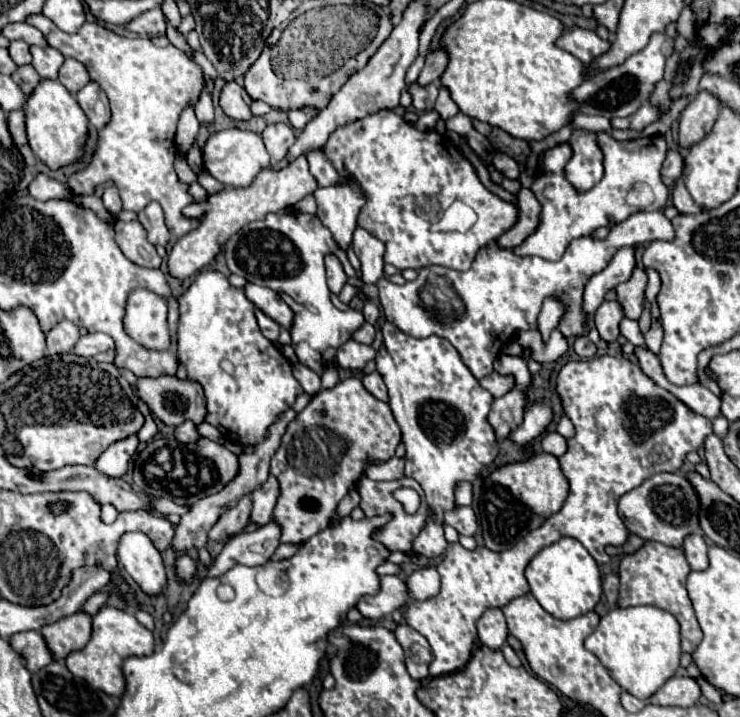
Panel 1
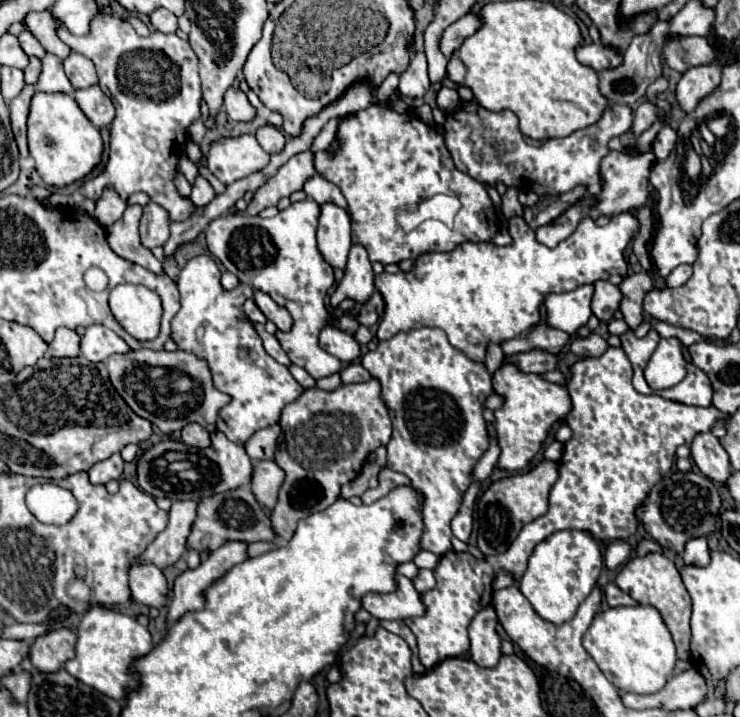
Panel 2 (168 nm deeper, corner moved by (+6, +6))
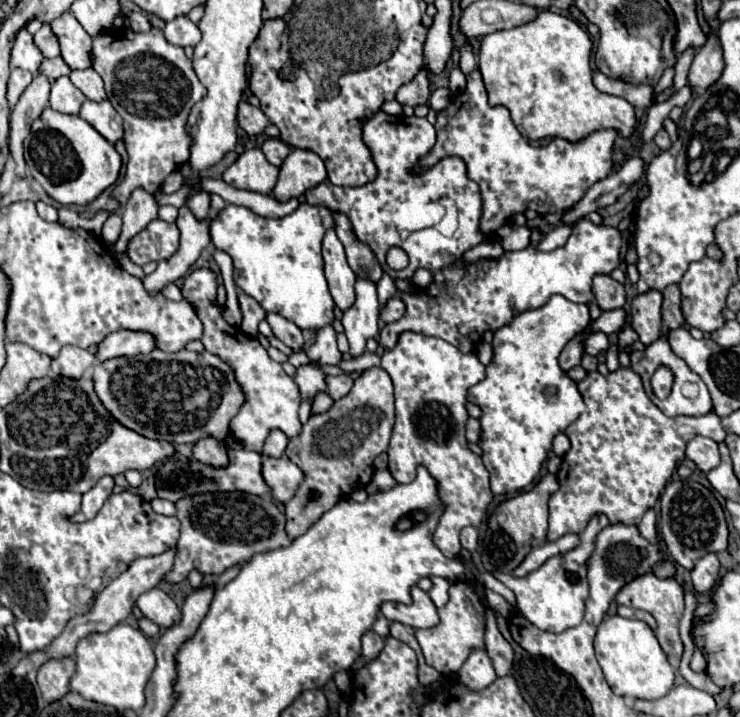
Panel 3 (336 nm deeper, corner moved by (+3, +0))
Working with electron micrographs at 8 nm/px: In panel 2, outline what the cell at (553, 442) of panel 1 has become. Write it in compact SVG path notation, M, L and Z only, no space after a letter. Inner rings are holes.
M553 441L553 443L549 443L547 447L545 447L545 459L551 459L551 461L559 461L561 459L561 455L563 455L563 445L559 443L559 441Z

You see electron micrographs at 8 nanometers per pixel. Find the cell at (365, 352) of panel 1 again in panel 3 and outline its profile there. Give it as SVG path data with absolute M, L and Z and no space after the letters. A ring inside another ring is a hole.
M324 325L324 329L314 331L314 343L306 349L306 355L324 365L338 365L342 353L336 347L336 331L332 325Z

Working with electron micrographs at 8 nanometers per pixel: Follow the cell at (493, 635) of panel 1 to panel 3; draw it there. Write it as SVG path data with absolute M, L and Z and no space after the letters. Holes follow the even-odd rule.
M484 649L472 651L470 657L460 667L460 671L456 673L456 681L460 681L460 685L464 685L466 689L472 689L472 691L480 691L480 689L488 687L494 679L496 679L494 667Z

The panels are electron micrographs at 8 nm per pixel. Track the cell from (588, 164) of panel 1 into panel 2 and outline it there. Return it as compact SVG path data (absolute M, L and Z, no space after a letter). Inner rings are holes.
M461 103L461 107L455 113L447 115L447 123L445 127L445 143L447 149L453 155L453 161L457 165L459 171L469 173L473 179L479 181L487 181L489 185L495 185L497 181L503 181L505 185L515 185L523 191L535 191L537 195L561 195L567 193L579 185L587 187L591 195L601 191L601 181L599 181L599 161L609 153L607 143L611 137L623 135L631 129L631 121L633 121L633 111L627 105L611 105L603 111L603 115L599 117L597 123L579 129L575 133L571 133L569 137L563 139L549 139L539 147L527 145L521 137L521 131L517 127L517 119L511 111L501 111L501 113L491 113L483 107L479 107L477 103Z

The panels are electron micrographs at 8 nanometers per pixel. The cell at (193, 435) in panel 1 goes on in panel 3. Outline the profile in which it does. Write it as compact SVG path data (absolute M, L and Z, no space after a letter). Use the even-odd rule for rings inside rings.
M204 437L194 445L194 459L212 467L226 467L228 465L226 443L216 441L214 437Z

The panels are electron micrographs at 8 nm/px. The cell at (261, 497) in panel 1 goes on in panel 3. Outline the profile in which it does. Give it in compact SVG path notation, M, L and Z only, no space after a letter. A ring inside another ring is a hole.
M286 455L282 457L264 457L262 461L262 475L272 489L272 497L280 503L286 503L294 497L300 481L304 481L302 469L292 463Z

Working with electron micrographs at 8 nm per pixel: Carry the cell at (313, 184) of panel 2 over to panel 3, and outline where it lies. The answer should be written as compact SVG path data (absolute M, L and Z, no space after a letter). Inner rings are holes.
M334 213L334 219L336 219L336 235L346 249L348 265L352 267L356 277L378 283L380 277L384 275L384 271L382 271L378 259L374 257L374 251L368 249L368 245L358 241L358 237L352 233L352 227L350 227L350 221L346 215Z

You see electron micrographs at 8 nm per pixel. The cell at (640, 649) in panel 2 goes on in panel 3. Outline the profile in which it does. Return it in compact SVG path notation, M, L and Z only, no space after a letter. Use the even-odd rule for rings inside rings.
M620 615L606 617L594 639L596 659L604 671L604 679L616 695L634 699L660 699L674 685L674 669L666 659L654 631L638 619L624 619Z

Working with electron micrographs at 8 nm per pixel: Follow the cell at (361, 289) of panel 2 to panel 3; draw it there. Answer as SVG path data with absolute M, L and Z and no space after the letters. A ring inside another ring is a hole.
M356 281L356 303L344 311L342 327L350 345L350 357L360 357L366 351L366 341L378 335L378 297L372 281Z

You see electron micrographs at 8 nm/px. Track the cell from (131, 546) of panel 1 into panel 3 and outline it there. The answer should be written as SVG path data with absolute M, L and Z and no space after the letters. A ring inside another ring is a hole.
M158 587L142 593L136 601L138 609L142 611L142 615L146 619L150 619L152 623L156 623L158 627L172 627L176 625L176 621L180 621L180 609L178 605Z

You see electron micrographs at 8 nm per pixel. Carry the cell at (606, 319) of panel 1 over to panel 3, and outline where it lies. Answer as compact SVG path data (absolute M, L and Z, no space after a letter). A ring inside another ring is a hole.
M596 275L592 281L592 291L594 291L596 303L602 311L618 309L618 307L624 307L624 303L626 303L624 285L614 281L610 275Z

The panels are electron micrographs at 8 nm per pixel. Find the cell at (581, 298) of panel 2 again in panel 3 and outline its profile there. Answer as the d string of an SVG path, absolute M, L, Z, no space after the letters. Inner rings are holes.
M552 295L550 301L548 301L546 305L542 305L540 309L530 309L528 313L518 313L508 325L504 325L504 327L500 327L498 331L494 331L494 339L492 339L494 357L492 357L490 365L486 367L486 377L484 377L484 381L480 381L480 383L476 383L476 385L472 385L472 387L468 389L468 401L474 403L474 405L478 405L480 411L482 411L482 415L480 415L480 441L478 441L478 445L480 445L480 449L482 449L482 455L480 455L480 457L482 457L482 463L484 463L484 467L486 467L488 473L490 473L490 487L492 487L492 493L494 493L494 495L518 493L518 491L526 489L528 485L532 485L532 481L534 481L536 475L540 473L540 467L542 467L542 463L546 461L546 457L548 457L548 453L550 453L550 449L552 449L552 439L554 439L554 435L562 433L570 423L576 421L576 417L578 417L580 413L584 413L582 395L580 395L576 383L566 375L566 371L560 369L558 357L560 357L560 351L564 349L564 345L566 345L572 337L576 337L588 323L590 323L588 305L568 301L566 297L560 297L560 295Z

